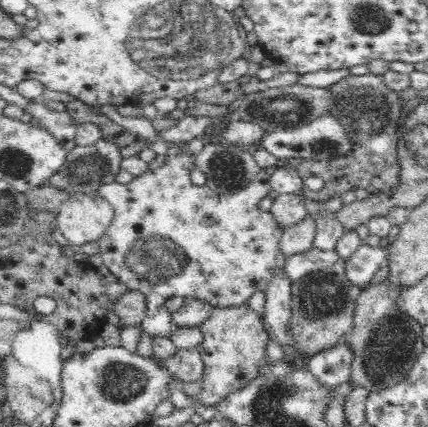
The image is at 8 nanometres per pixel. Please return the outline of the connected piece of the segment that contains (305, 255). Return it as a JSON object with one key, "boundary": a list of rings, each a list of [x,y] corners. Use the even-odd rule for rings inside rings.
{"boundary":[[[311,247],[307,251],[287,257],[285,272],[292,281],[299,281],[301,277],[312,272],[339,269],[342,262],[343,259],[340,259],[336,250],[323,251]]]}

